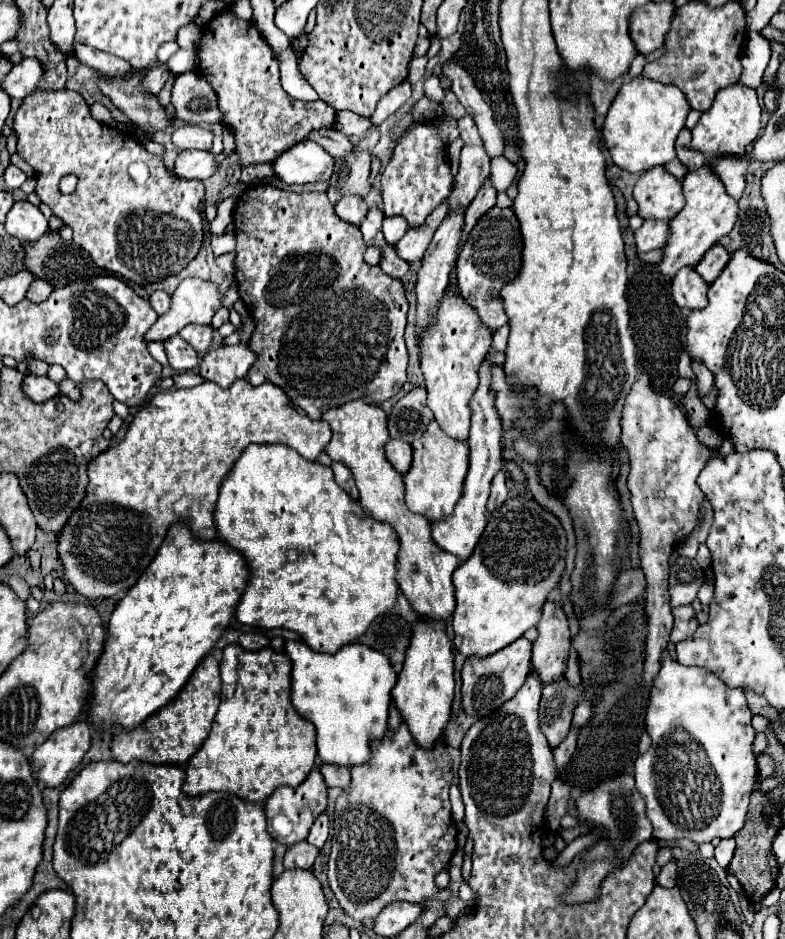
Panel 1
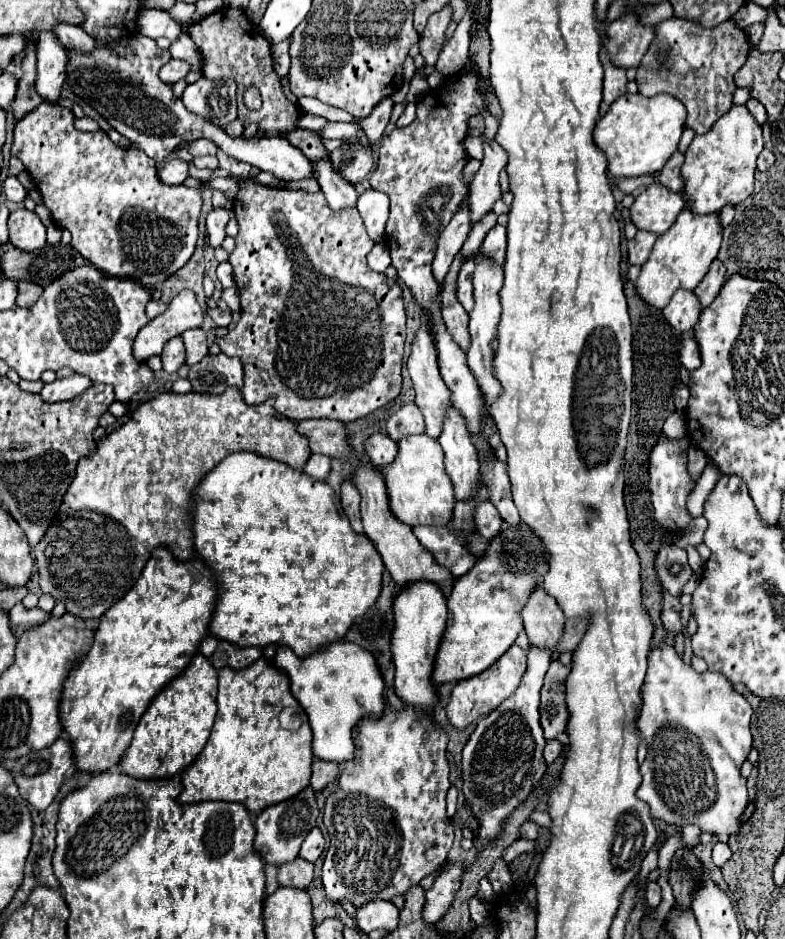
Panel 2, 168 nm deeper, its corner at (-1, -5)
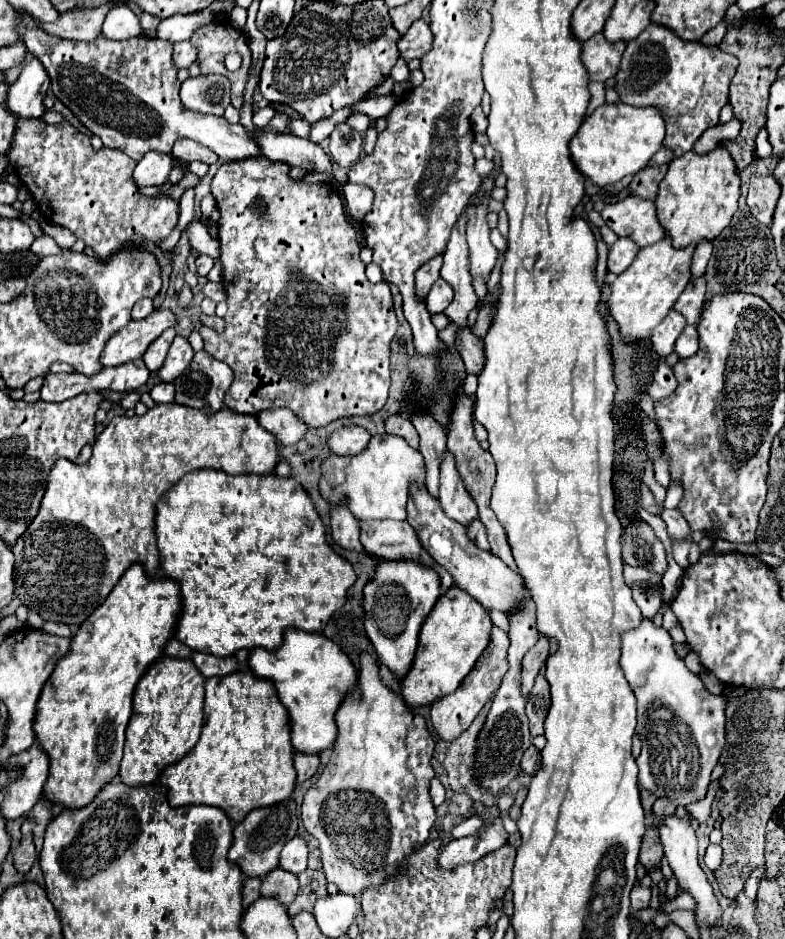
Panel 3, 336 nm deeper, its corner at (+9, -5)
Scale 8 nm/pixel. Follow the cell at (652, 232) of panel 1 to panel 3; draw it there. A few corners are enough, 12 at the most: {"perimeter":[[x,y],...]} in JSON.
{"perimeter":[[620,237],[608,251],[608,271],[622,273],[638,245]]}

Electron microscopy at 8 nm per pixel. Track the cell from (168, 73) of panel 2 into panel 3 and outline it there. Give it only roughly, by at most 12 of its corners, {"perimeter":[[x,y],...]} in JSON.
{"perimeter":[[190,41],[174,45],[174,67],[188,69],[196,61]]}

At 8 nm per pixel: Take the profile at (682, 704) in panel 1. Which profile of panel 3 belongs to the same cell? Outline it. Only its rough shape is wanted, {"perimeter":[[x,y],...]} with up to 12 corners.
{"perimeter":[[650,619],[622,635],[638,783],[692,805],[726,745],[712,695]]}

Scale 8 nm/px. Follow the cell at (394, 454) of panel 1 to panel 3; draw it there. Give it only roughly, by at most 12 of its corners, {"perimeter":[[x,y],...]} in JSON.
{"perimeter":[[364,427],[330,435],[336,455],[360,455],[372,435]]}

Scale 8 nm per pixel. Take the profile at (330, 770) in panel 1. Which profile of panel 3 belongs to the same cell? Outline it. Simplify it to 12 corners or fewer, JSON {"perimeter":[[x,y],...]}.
{"perimeter":[[294,755],[298,783],[318,771],[318,755]]}

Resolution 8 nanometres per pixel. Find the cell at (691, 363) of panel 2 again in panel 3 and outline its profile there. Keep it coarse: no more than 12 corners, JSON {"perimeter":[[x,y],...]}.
{"perimeter":[[696,325],[676,339],[674,353],[688,359],[698,351]]}

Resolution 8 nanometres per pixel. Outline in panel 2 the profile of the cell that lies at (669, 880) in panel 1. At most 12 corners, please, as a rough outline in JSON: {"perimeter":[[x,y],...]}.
{"perimeter":[[648,883],[646,899],[648,909],[656,909],[660,903],[658,883]]}

